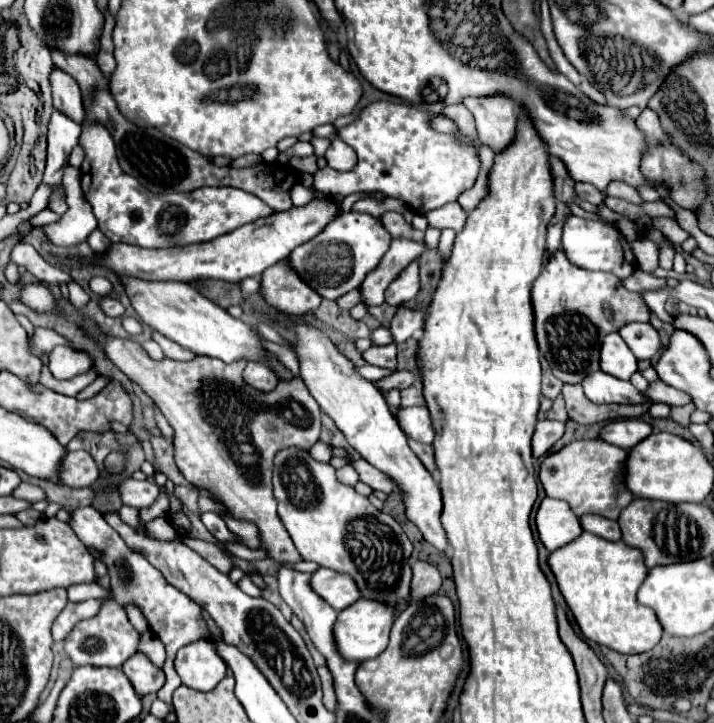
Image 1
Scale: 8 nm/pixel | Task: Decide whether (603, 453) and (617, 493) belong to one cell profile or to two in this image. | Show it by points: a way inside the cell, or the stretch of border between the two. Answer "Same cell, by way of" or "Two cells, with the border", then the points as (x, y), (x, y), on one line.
Same cell, by way of (618, 473)

